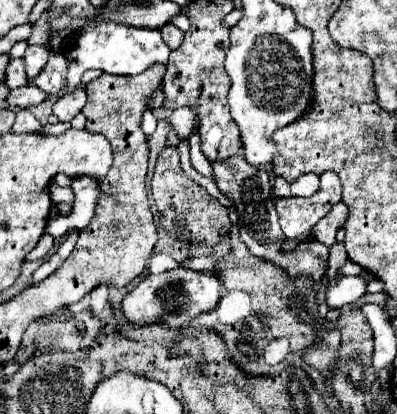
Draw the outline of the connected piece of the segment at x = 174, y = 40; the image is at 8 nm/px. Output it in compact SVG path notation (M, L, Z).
M165 24L165 26L161 28L161 36L163 36L163 42L165 42L171 50L179 48L179 44L181 44L181 40L183 40L183 32L181 32L177 26L173 26L173 24Z

